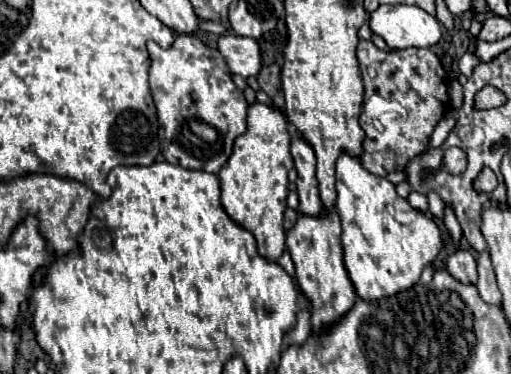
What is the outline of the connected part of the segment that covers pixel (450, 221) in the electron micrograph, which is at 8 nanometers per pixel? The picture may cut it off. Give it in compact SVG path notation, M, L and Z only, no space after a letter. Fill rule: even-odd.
M451 205L445 207L445 217L443 217L443 221L445 221L445 227L449 229L451 237L453 237L455 241L459 241L459 239L461 239L461 227L459 227L459 221L457 221L455 211L453 211Z

